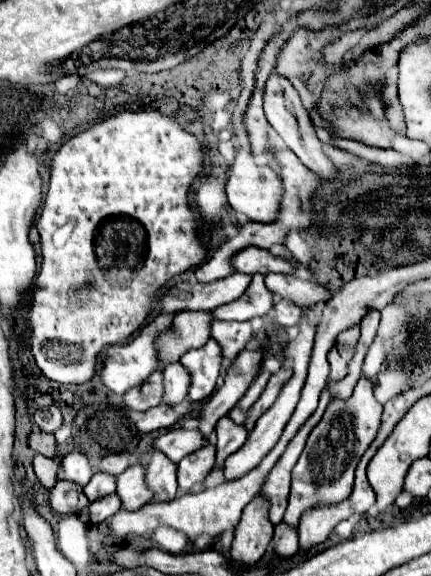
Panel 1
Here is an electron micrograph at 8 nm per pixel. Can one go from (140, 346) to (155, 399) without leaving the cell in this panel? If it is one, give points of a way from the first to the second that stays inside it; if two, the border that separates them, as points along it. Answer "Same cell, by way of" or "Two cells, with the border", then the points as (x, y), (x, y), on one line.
Two cells, with the border (120, 398), (133, 387), (146, 381), (151, 373), (159, 369)

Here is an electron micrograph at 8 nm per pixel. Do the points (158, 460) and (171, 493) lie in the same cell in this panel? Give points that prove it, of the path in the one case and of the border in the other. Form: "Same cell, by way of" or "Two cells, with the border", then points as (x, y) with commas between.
Same cell, by way of (165, 467)

